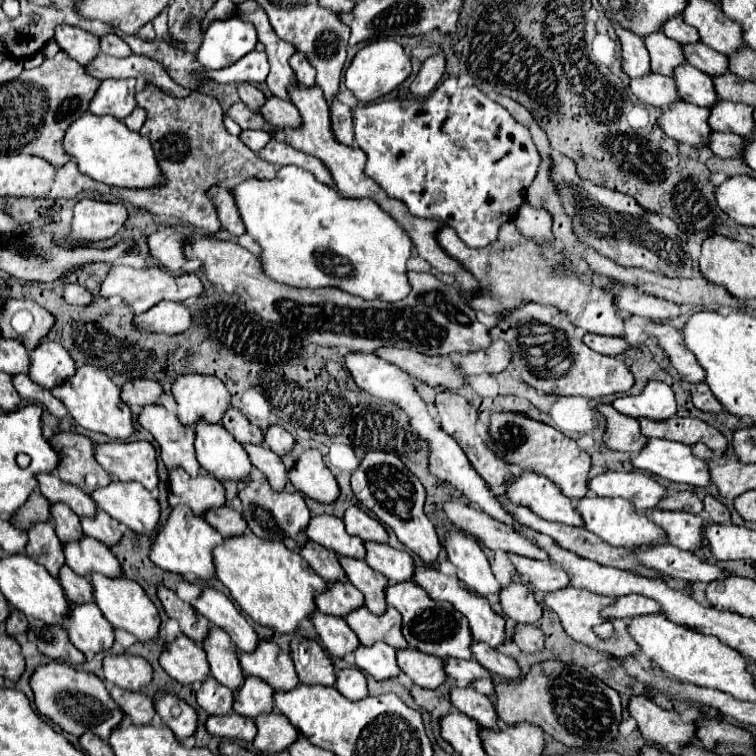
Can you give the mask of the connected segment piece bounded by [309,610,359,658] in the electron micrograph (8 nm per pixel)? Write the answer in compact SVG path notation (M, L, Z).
M315 610L315 614L311 614L309 620L313 622L321 642L325 644L325 648L329 650L331 656L343 658L359 646L359 638L347 626L345 618L335 618L333 614L323 614L323 612Z

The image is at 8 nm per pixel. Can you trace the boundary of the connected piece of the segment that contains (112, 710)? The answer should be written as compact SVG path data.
M49 662L35 666L29 684L35 694L35 706L39 714L43 714L63 732L69 732L73 736L81 736L83 732L91 730L99 738L107 740L109 734L125 720L123 710L119 710L119 706L113 702L103 680L91 672L75 670L73 666L63 662Z

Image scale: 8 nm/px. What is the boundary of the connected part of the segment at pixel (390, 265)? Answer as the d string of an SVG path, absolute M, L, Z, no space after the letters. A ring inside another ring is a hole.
M295 166L279 168L273 180L245 180L233 190L247 234L261 246L261 262L267 276L295 288L339 288L365 300L399 302L411 292L407 260L413 252L409 234L369 198L343 198L337 190L315 180L311 172Z

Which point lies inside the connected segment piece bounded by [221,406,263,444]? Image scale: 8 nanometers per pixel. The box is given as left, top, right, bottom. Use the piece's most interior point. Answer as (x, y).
(233, 419)

